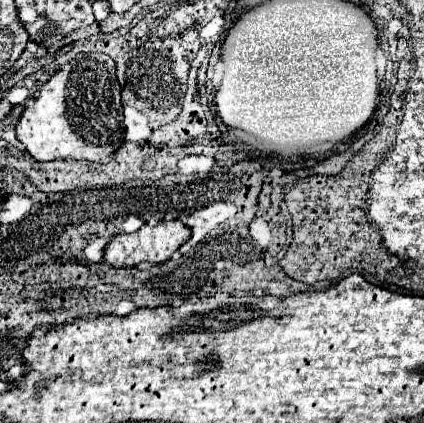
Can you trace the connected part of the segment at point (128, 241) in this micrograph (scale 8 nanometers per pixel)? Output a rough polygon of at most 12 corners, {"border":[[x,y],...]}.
{"border":[[181,221],[117,235],[105,263],[165,263],[191,237]]}

